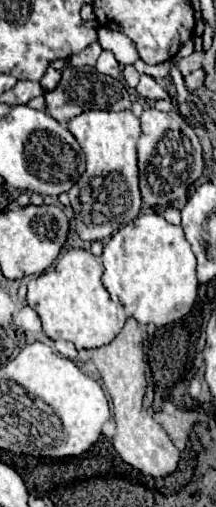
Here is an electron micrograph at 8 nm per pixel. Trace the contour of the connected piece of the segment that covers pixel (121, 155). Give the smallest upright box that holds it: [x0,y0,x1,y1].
[68,111,140,241]

